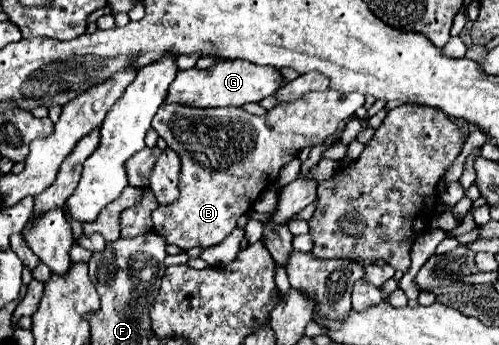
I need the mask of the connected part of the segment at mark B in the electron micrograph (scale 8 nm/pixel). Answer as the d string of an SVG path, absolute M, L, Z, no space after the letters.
M324 90L324 92L310 92L298 98L298 102L282 102L274 108L270 108L264 116L244 116L244 110L240 108L206 108L198 110L194 106L174 106L174 104L162 104L158 108L158 114L154 116L152 128L160 134L160 138L166 140L166 144L180 156L182 168L180 168L180 198L172 204L158 206L152 214L154 232L166 238L166 244L174 244L182 250L188 250L192 246L210 248L220 244L238 224L238 218L246 214L252 204L258 200L262 190L268 188L268 184L274 182L274 172L278 174L284 164L294 160L304 148L318 146L326 136L336 132L338 124L354 114L360 106L364 106L362 94L342 94L336 90Z

